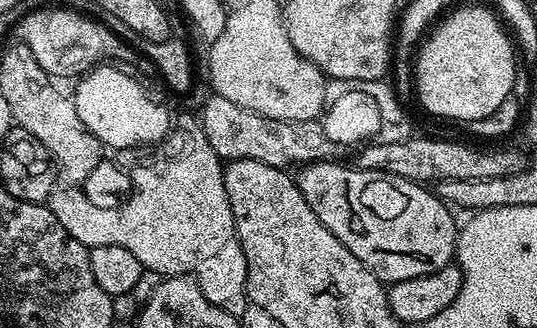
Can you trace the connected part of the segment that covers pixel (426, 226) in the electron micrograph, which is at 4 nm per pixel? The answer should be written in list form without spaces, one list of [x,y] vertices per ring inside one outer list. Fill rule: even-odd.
[[[342,161],[309,162],[297,174],[299,191],[305,196],[305,204],[317,212],[317,220],[365,264],[379,278],[380,282],[390,284],[401,280],[413,280],[417,276],[425,276],[437,272],[441,268],[452,265],[455,256],[455,240],[457,237],[457,221],[452,207],[448,206],[438,193],[431,194],[426,185],[409,180],[401,180],[401,176],[389,176],[385,172],[369,172],[356,170],[354,165],[342,166]]]

